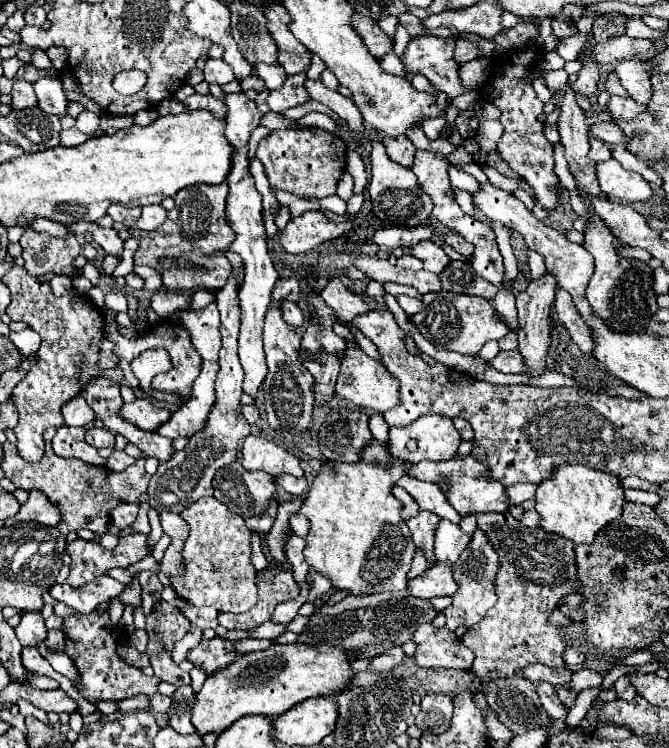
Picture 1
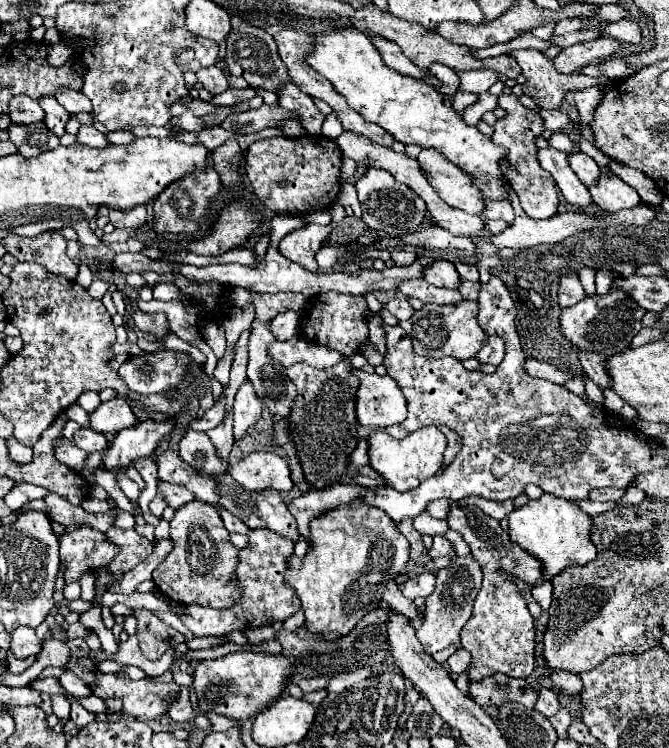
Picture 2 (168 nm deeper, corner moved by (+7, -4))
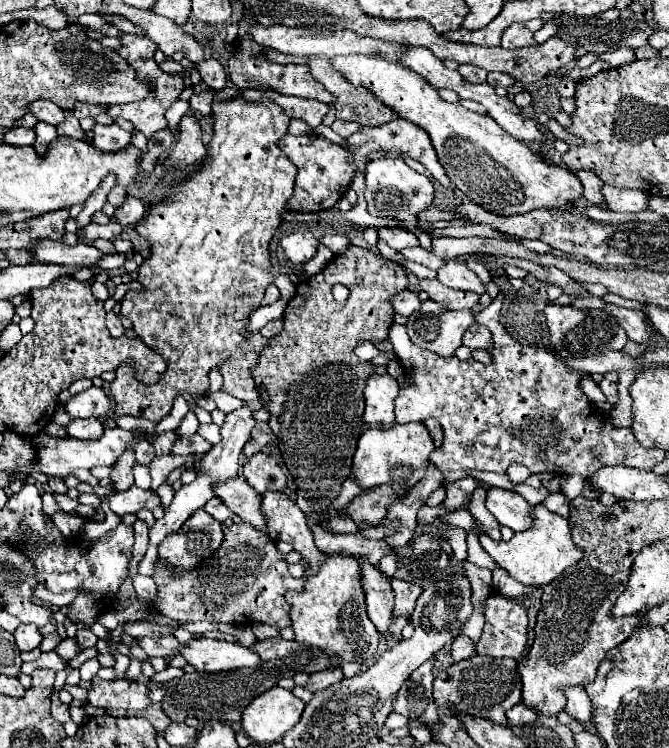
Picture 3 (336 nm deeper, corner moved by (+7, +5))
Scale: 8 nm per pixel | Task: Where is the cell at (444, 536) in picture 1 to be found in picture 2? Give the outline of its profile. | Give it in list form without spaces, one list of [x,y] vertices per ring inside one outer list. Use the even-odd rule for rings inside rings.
[[[434,536],[434,544],[430,548],[430,558],[438,558],[438,556],[450,556],[452,554],[452,546],[444,536]]]

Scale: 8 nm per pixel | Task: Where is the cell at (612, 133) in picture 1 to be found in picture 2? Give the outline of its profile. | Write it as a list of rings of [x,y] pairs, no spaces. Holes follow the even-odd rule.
[[[538,108],[536,112],[538,112],[538,116],[544,120],[544,126],[546,126],[548,130],[552,130],[552,132],[566,128],[566,124],[572,124],[572,122],[568,120],[568,116],[566,116],[564,112],[560,112],[560,110],[544,110],[544,108]]]

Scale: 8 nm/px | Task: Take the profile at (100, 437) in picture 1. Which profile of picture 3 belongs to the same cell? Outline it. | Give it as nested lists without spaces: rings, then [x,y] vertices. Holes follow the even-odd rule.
[[[72,419],[70,425],[66,427],[68,429],[68,435],[70,437],[76,437],[76,439],[100,439],[100,435],[104,433],[104,425],[100,419]]]

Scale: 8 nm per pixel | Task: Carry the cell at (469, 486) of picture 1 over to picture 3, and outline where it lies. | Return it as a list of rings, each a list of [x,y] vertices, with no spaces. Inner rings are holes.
[[[490,487],[488,497],[486,497],[486,507],[498,519],[498,523],[502,523],[514,531],[526,531],[532,525],[530,523],[532,507],[516,491]]]

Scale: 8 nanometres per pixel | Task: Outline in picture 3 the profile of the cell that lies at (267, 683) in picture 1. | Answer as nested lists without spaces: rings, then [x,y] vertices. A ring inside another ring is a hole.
[[[214,639],[190,641],[190,645],[182,649],[182,655],[200,673],[222,673],[244,667],[258,667],[262,661],[260,655],[252,653],[248,647]]]

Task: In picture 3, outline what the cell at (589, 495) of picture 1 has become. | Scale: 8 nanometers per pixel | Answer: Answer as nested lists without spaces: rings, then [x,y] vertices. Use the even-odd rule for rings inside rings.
[[[542,503],[532,507],[532,527],[530,529],[516,533],[508,541],[494,541],[487,534],[482,534],[480,543],[500,567],[504,567],[516,581],[524,585],[548,585],[566,567],[574,567],[584,557],[584,551],[580,551],[572,543],[568,519],[560,517],[558,513],[548,511]]]

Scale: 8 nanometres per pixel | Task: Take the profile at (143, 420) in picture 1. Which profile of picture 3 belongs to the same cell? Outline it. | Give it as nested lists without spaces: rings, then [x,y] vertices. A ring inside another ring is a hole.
[[[90,387],[84,393],[78,393],[66,403],[66,411],[72,417],[96,417],[104,419],[112,411],[112,399],[98,387]]]

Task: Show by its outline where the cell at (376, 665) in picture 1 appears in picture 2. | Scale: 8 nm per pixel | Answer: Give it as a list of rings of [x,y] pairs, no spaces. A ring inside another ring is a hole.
[[[358,668],[358,670],[350,670],[350,672],[342,672],[342,674],[336,674],[328,680],[326,684],[326,690],[328,692],[344,692],[348,690],[352,684],[368,678],[372,674],[372,668]]]

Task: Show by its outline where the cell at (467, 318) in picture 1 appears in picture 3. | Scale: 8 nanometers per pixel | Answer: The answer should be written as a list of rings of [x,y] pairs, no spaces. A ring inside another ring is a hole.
[[[426,299],[420,309],[408,317],[406,329],[418,347],[450,357],[462,345],[462,337],[472,323],[472,311],[448,311],[434,299]]]

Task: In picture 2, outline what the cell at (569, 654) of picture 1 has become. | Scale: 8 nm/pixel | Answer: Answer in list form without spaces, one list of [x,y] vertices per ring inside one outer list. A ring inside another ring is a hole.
[[[552,672],[550,684],[558,694],[568,696],[568,698],[578,698],[578,694],[582,692],[580,676],[572,676],[570,672]]]

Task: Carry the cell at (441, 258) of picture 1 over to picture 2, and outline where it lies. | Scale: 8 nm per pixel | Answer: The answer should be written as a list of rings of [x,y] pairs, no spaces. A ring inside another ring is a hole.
[[[448,260],[434,262],[432,268],[428,268],[428,272],[424,272],[424,280],[434,286],[442,286],[442,288],[450,288],[450,290],[460,288],[460,274],[456,272],[454,264]]]

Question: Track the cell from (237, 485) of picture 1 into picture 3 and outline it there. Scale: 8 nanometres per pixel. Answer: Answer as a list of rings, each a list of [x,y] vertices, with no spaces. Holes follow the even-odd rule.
[[[282,491],[262,495],[264,519],[268,523],[268,535],[276,541],[288,541],[296,551],[302,553],[304,563],[308,565],[306,575],[318,571],[324,563],[324,553],[314,545],[312,531],[306,527],[306,515],[296,507],[296,503]]]

